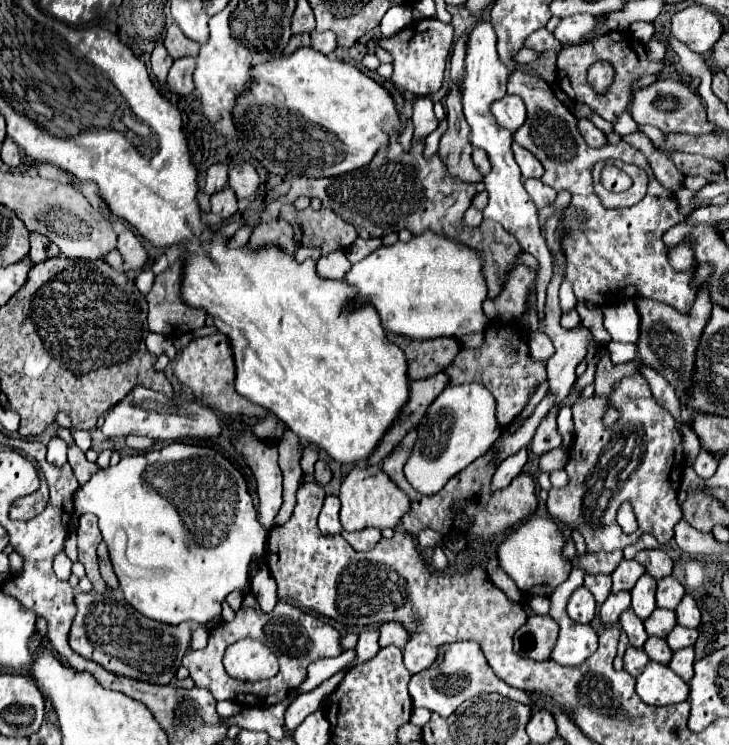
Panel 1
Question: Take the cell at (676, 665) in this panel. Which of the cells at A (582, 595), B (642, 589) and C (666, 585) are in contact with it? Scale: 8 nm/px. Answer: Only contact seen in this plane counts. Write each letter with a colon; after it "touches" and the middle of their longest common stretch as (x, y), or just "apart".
A: apart
B: apart
C: apart

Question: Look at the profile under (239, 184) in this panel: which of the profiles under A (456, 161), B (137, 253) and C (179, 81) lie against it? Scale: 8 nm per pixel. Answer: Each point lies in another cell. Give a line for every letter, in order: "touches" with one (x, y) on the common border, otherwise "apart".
A: apart
B: apart
C: apart

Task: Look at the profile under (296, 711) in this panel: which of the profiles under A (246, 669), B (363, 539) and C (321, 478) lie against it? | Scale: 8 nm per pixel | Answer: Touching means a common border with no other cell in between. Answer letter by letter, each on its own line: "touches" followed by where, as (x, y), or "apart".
A: apart
B: apart
C: apart

